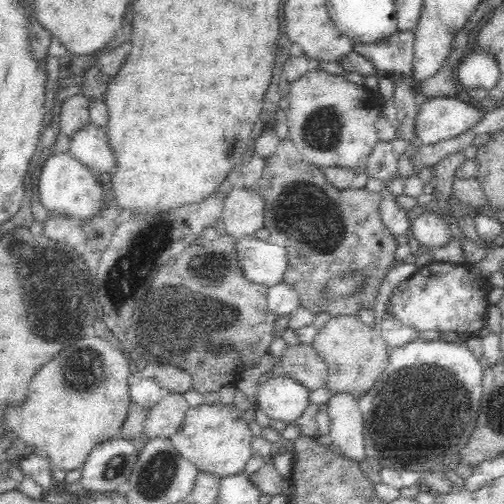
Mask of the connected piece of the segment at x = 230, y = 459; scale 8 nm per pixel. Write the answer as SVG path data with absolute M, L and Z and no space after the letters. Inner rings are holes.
M221 402L190 407L180 428L172 434L171 441L180 454L198 467L199 472L214 476L234 476L241 473L252 458L252 432L248 421L233 404Z

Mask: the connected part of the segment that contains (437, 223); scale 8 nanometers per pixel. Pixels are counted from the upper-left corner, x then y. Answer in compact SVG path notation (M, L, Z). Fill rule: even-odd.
M426 211L418 216L413 222L410 230L414 244L422 245L424 248L443 248L450 244L450 236L457 236L457 231L453 226L434 212Z

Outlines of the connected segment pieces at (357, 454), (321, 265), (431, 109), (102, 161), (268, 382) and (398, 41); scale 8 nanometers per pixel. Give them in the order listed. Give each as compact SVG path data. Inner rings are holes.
M336 394L327 402L329 416L329 437L333 446L344 456L358 461L365 461L364 417L358 399L349 394Z
M284 138L278 144L278 148L265 158L265 171L256 186L257 194L264 201L263 223L264 228L270 230L269 243L285 247L288 254L288 270L284 282L290 285L300 295L301 305L314 315L328 313L331 318L338 316L358 317L361 309L374 311L378 290L384 282L386 274L396 266L403 264L406 260L396 258L398 242L396 235L388 230L381 220L381 194L372 193L365 188L354 190L352 187L335 188L325 176L325 170L315 164L308 164L296 148L296 145L289 139ZM350 269L353 271L364 271L369 278L366 278L366 288L339 302L326 302L321 295L323 284L332 278L336 273Z
M430 97L419 106L418 118L416 118L416 133L420 137L421 144L434 144L442 140L448 140L460 136L462 132L468 132L484 120L486 110L482 106L470 104L469 99L455 97Z
M84 126L71 137L70 154L95 173L114 175L118 169L116 153L108 141L105 127Z
M279 372L271 378L264 378L258 384L258 392L256 396L256 405L260 405L260 409L270 419L283 420L287 423L294 423L310 404L310 389L300 383L300 381L281 375Z
M397 30L375 44L353 44L366 60L388 75L401 75L403 78L413 76L415 58L414 30Z

